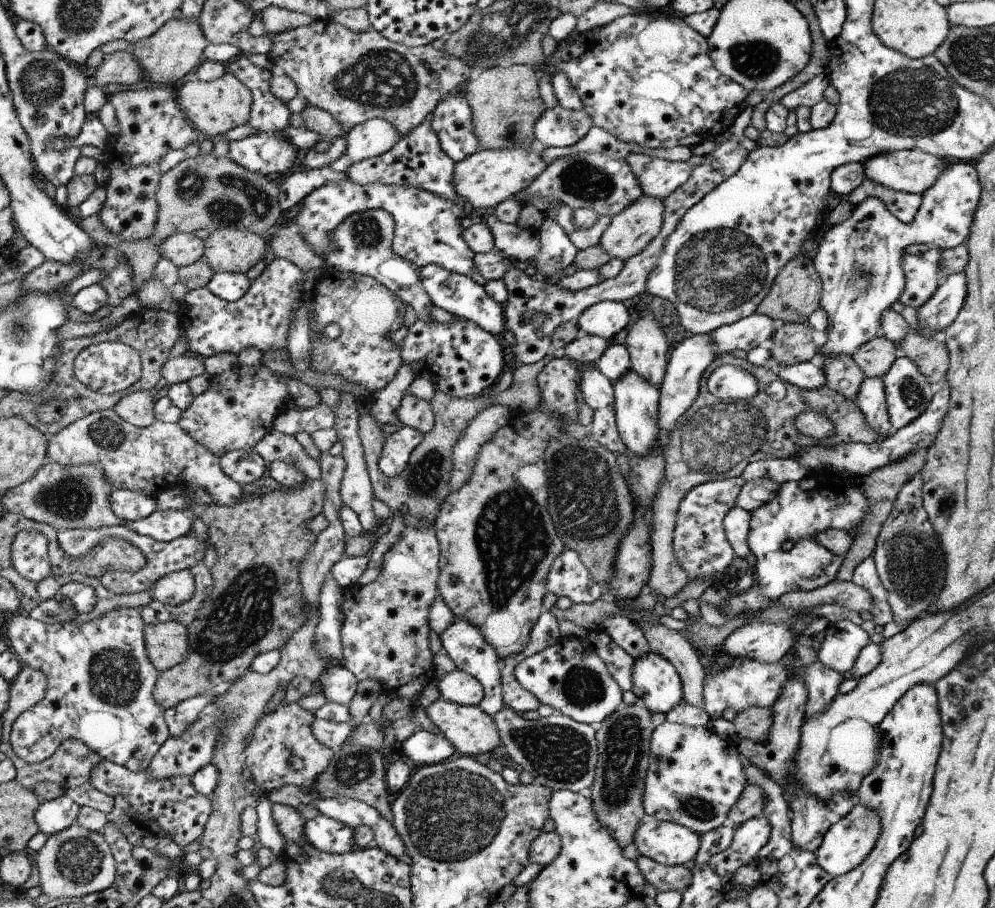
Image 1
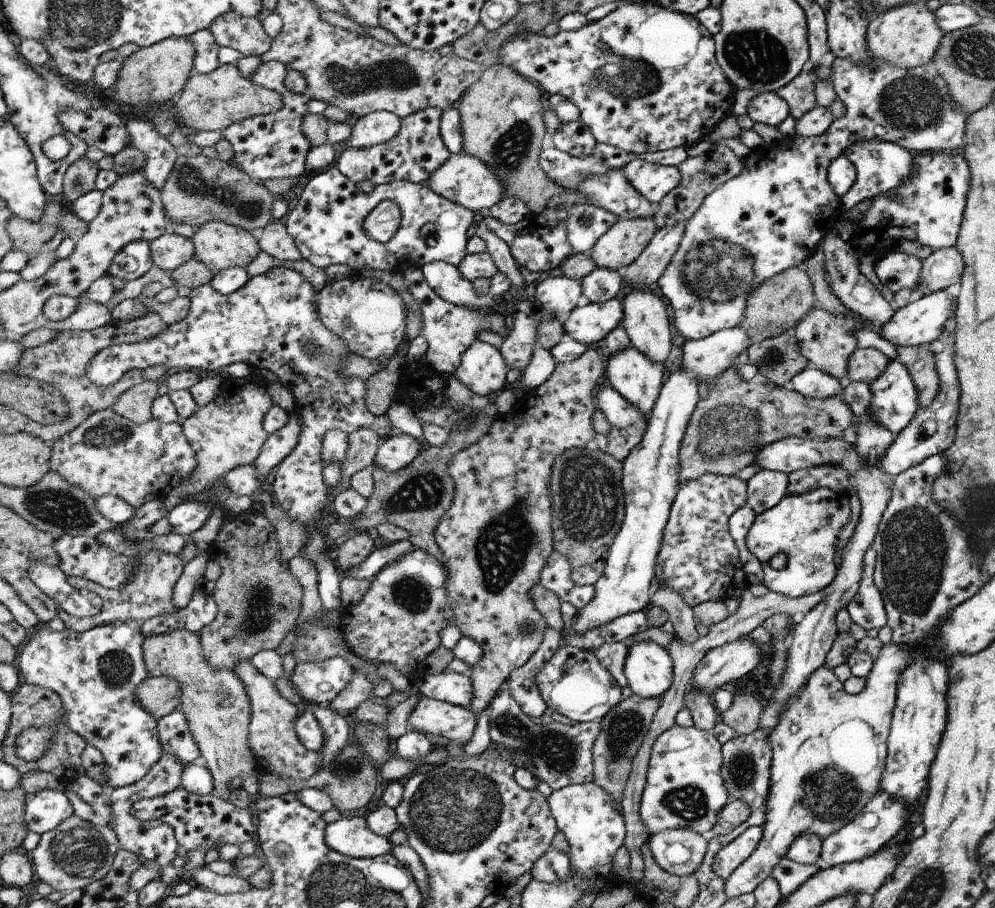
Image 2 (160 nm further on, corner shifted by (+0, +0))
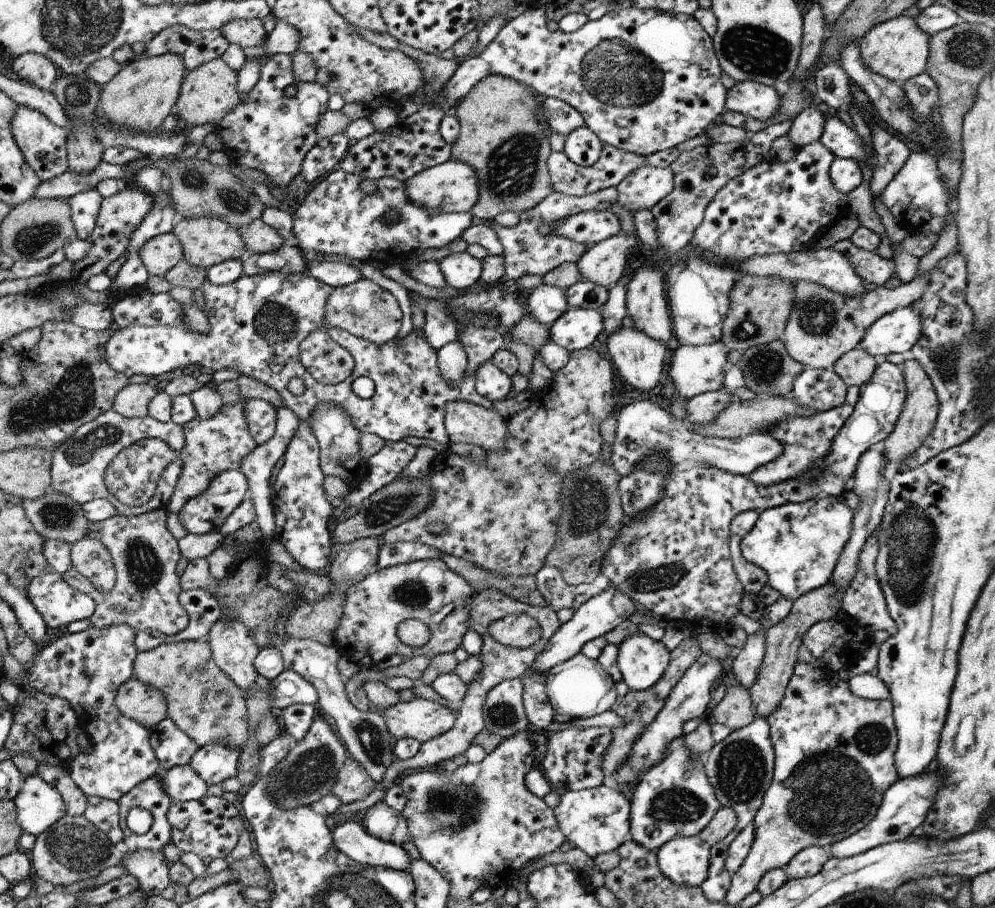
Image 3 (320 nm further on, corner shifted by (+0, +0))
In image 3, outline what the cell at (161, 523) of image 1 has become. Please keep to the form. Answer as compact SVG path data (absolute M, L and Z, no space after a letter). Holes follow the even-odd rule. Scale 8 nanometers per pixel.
M228 470L216 476L208 486L208 490L200 496L194 496L184 504L178 512L178 519L182 526L194 535L204 535L215 532L224 524L226 518L243 502L246 492L249 491L247 477L239 470Z

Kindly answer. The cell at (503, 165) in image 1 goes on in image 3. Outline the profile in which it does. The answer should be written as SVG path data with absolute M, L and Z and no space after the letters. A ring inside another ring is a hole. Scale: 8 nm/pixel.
M451 159L428 168L412 176L405 184L408 200L420 208L432 208L446 213L471 212L479 202L479 177L476 176L476 170L460 160Z

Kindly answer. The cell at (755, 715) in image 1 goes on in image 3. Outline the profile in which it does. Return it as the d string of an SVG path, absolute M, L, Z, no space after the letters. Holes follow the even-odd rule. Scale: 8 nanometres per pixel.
M730 686L716 707L709 710L711 723L724 724L731 731L742 729L756 718L756 710L748 689Z

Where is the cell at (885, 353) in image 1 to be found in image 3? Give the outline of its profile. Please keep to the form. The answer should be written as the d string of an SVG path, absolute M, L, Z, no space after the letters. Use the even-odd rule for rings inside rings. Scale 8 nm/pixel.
M858 344L853 350L846 352L832 369L847 388L853 385L860 387L871 380L879 363L880 359L864 350L862 344Z

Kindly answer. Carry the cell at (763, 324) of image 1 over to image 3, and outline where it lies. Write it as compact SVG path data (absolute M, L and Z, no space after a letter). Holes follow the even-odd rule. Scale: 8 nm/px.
M718 339L704 346L681 345L672 356L672 364L668 374L676 388L679 397L693 398L706 392L716 392L724 388L725 365L728 362L728 352L724 342Z

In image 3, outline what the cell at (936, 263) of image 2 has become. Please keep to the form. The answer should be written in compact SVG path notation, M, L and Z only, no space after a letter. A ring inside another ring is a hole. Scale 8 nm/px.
M925 272L894 290L888 290L881 285L874 290L864 292L862 296L852 298L852 296L834 294L832 290L820 284L798 280L794 288L792 314L782 337L784 346L788 354L804 367L832 369L846 352L853 350L862 341L874 322L900 307L911 306L912 302L920 300L928 284L930 284L930 272Z

